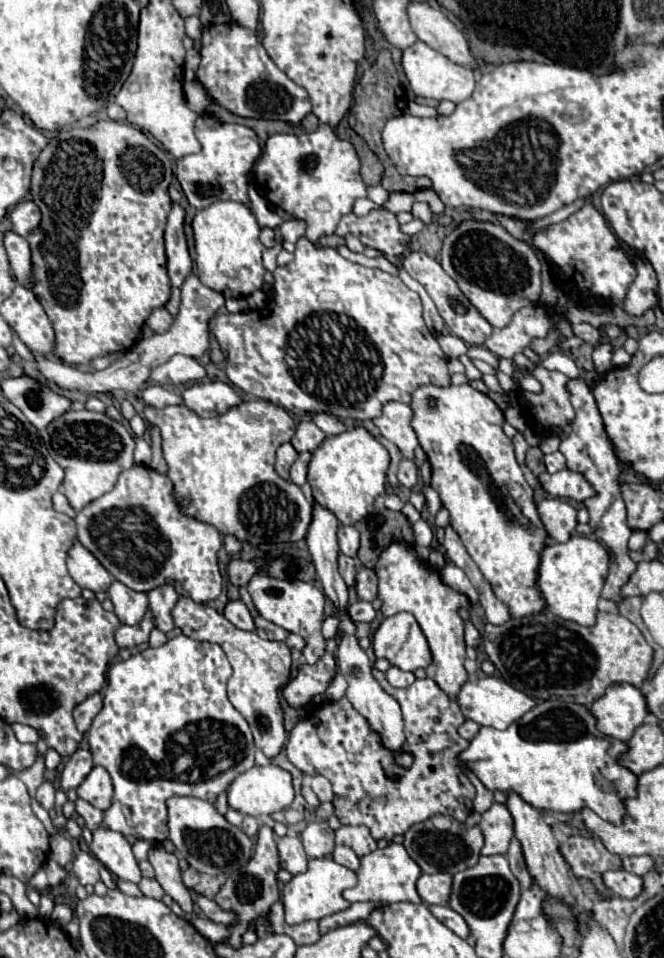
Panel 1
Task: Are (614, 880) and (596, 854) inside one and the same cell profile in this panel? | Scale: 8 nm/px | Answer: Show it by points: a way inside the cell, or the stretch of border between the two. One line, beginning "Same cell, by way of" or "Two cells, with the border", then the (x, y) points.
Two cells, with the border (610, 893), (609, 889), (604, 885), (604, 882), (602, 881), (602, 875), (606, 871), (618, 870), (622, 868)

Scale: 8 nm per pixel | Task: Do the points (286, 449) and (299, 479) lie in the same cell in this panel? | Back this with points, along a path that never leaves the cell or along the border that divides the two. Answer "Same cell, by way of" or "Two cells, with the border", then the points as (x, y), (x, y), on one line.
Two cells, with the border (290, 480), (291, 466), (294, 464), (294, 461), (296, 461), (299, 454)

